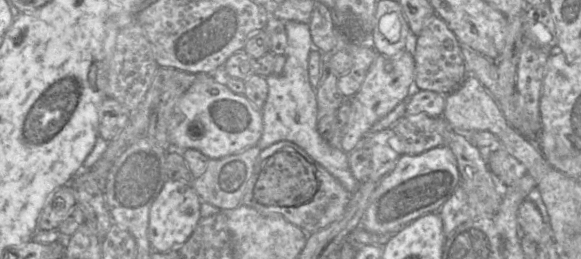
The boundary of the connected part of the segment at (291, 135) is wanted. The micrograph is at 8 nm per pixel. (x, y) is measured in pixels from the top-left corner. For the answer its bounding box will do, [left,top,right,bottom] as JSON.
[257,21,359,194]

